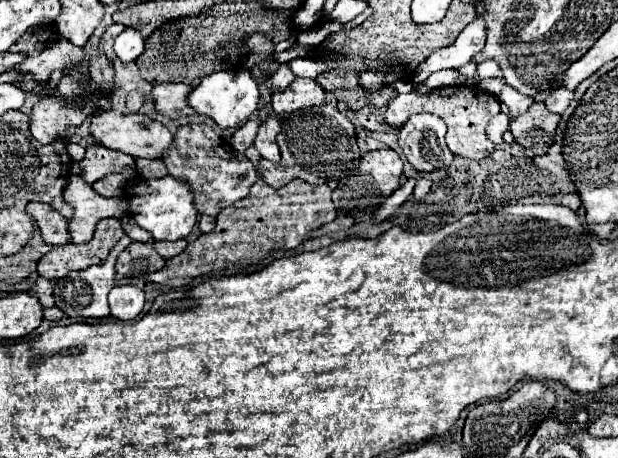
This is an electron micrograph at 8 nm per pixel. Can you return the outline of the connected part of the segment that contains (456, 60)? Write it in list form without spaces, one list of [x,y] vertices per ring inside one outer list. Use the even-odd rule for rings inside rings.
[[[476,16],[476,20],[468,24],[468,28],[456,38],[452,46],[438,48],[416,68],[412,82],[420,84],[432,72],[438,72],[444,68],[460,68],[468,64],[474,58],[474,54],[478,54],[484,48],[484,42],[486,42],[486,26],[482,24],[482,18]]]

